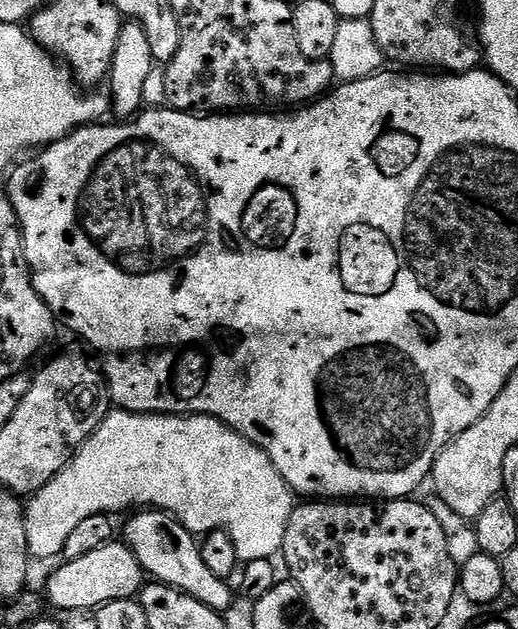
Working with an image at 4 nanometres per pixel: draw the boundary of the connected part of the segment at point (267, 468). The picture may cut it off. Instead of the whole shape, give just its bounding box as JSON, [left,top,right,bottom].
[26,408,296,564]

